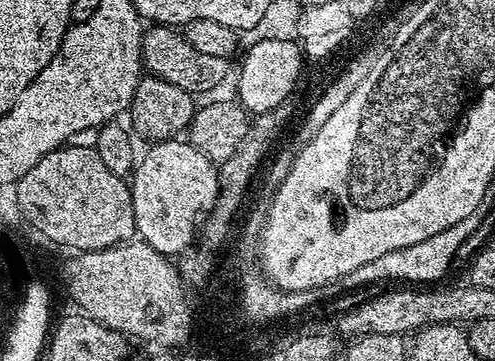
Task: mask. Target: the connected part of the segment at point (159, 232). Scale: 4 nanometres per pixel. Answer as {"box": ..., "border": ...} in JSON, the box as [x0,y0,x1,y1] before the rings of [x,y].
{"box":[132,138,218,254],"border":[[[182,138],[154,142],[147,148],[132,173],[134,227],[137,235],[158,252],[179,254],[192,244],[200,217],[213,205],[218,168]]]}

